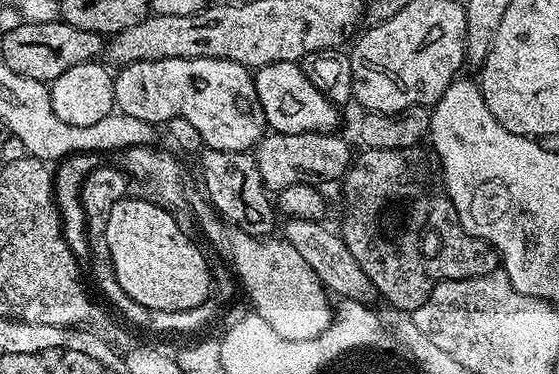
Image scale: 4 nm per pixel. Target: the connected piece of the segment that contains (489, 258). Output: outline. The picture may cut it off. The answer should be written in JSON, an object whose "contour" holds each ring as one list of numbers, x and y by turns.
{"contour":[[418,145,407,149,365,149,360,153,343,176,345,220,339,226,339,234,347,249,351,249,351,257,367,273,374,292,382,295,389,307,415,312,438,283,447,279,474,279,498,270,497,250,463,229,455,205,445,191,438,160,430,148,428,151,425,145]]}

